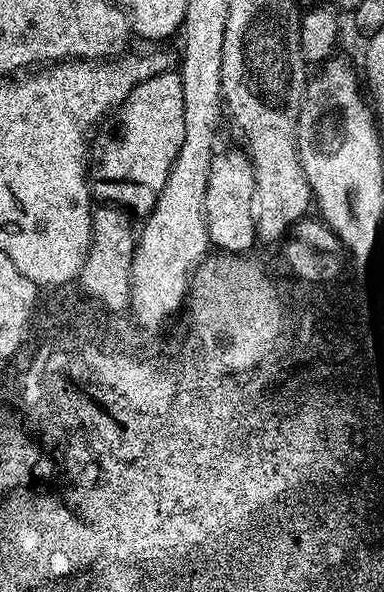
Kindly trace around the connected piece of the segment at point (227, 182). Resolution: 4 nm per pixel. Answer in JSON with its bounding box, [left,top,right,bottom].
[206,152,256,255]

